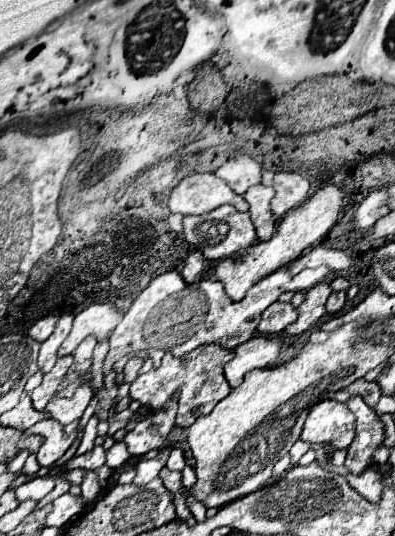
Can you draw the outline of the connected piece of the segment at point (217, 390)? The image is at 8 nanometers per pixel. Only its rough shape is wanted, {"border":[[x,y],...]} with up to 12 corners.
{"border":[[201,345],[139,375],[131,399],[153,411],[181,391],[187,427],[231,391],[233,351]]}

